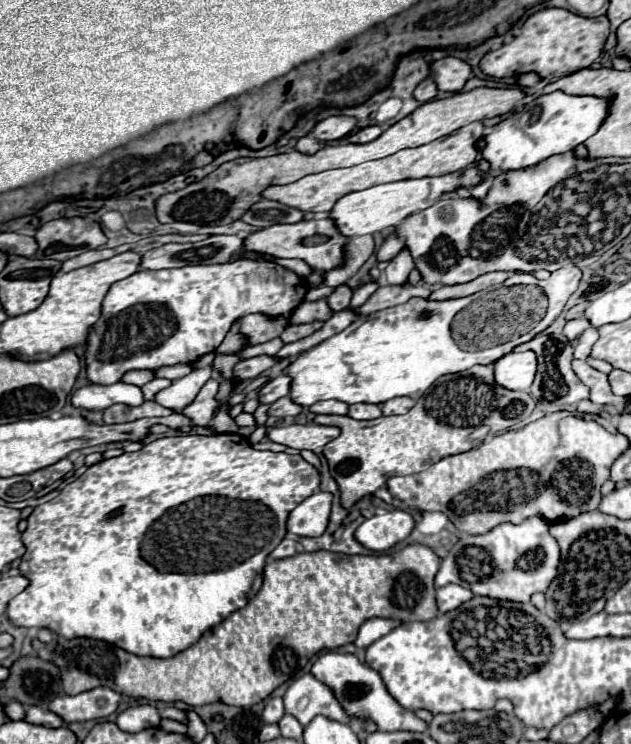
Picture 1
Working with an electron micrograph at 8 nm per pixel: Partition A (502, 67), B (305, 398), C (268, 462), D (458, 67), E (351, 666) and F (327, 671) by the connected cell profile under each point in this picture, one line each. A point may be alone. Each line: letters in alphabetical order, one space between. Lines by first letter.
A
B
C
D
E F

